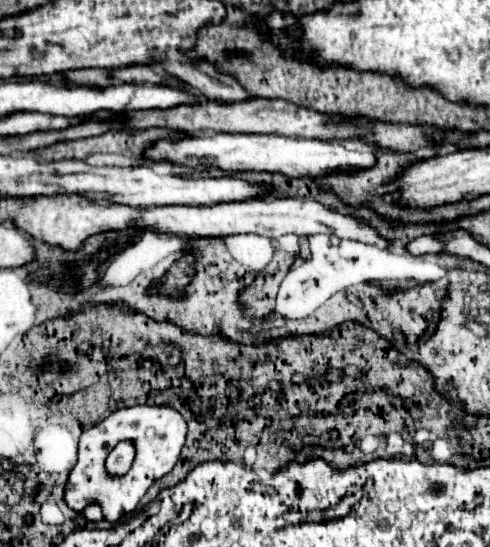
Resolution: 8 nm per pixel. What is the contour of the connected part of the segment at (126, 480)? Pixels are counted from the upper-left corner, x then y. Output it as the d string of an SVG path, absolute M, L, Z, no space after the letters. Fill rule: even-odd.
M130 406L112 412L108 418L92 426L80 436L78 444L78 462L70 472L64 500L72 510L82 512L88 504L96 502L102 508L102 514L110 522L118 522L124 514L130 514L136 504L142 500L150 484L164 474L168 474L178 458L180 450L186 444L188 424L184 416L172 406ZM120 440L132 440L136 446L136 458L132 468L124 476L112 476L106 472L106 458Z

